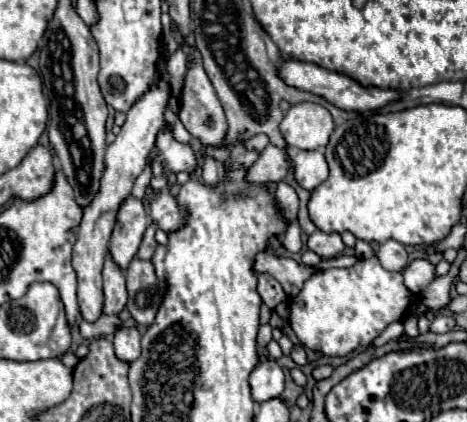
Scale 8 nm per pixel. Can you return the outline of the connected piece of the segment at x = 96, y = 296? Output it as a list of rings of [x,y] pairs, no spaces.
[[[156,77],[152,89],[144,93],[126,113],[126,123],[122,125],[122,131],[116,135],[116,141],[108,145],[100,189],[96,197],[84,207],[82,223],[78,227],[78,239],[74,245],[72,265],[78,273],[78,303],[80,303],[82,317],[86,321],[96,321],[102,311],[102,265],[104,265],[104,259],[108,257],[108,241],[116,223],[118,209],[124,203],[124,199],[130,197],[136,177],[146,169],[148,155],[156,141],[156,133],[166,123],[162,115],[166,101],[168,101],[168,83],[164,81],[164,77]]]

